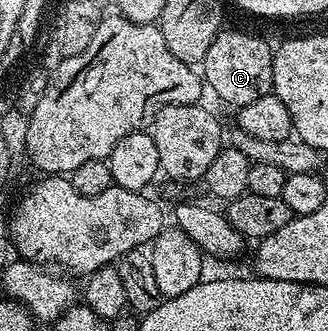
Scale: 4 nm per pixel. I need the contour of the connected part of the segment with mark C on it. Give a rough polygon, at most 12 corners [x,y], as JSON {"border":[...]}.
{"border":[[222,28],[203,81],[232,107],[273,92],[273,51]]}

